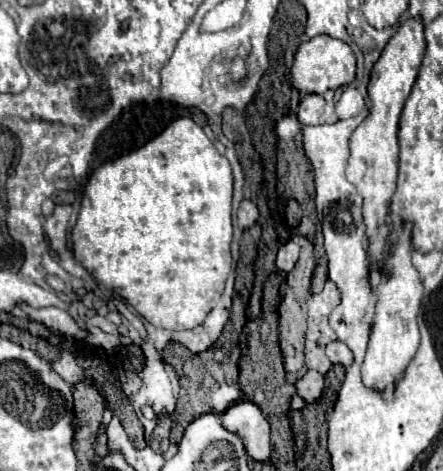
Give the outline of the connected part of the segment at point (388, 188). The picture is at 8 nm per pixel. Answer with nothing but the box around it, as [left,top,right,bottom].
[349,18,425,268]

